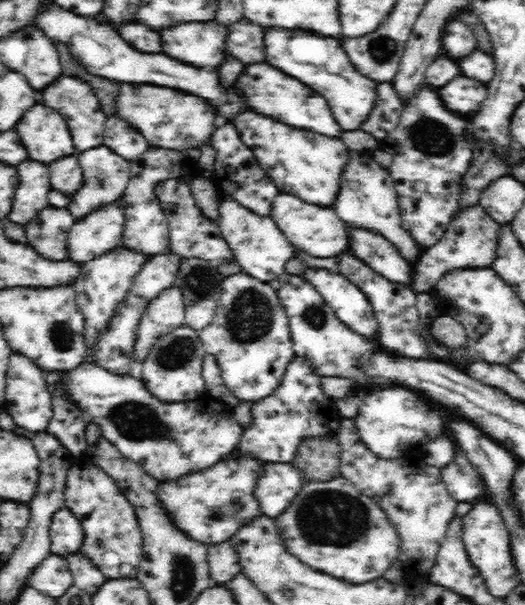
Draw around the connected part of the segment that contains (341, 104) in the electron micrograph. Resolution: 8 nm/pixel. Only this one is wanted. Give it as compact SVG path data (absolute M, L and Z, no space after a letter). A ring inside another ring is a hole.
M264 28L264 36L264 46L268 54L266 62L318 90L318 94L326 98L328 106L332 106L334 119L342 130L355 131L367 120L378 100L379 82L358 72L340 40L322 38L318 34L308 32L300 34L298 29Z

